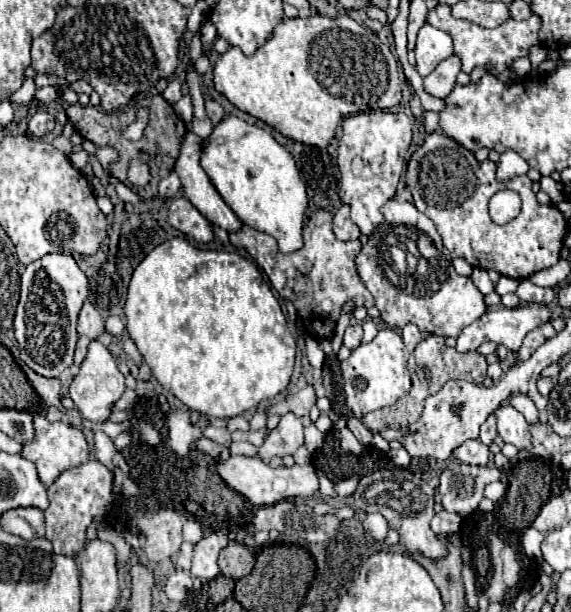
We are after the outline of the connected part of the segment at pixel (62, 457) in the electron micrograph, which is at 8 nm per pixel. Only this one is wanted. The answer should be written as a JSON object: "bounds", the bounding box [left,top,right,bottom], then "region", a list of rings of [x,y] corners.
{"bounds":[21,417,89,487],"region":[[[35,417],[33,419],[33,427],[35,427],[35,435],[33,435],[33,439],[29,443],[23,445],[21,455],[35,463],[37,473],[39,473],[39,481],[45,487],[53,485],[53,481],[65,469],[79,467],[79,465],[89,461],[89,447],[87,447],[87,441],[85,441],[85,435],[83,435],[81,429],[71,427],[69,423],[63,423],[63,421],[51,423],[51,421],[47,421],[47,417]]]}

